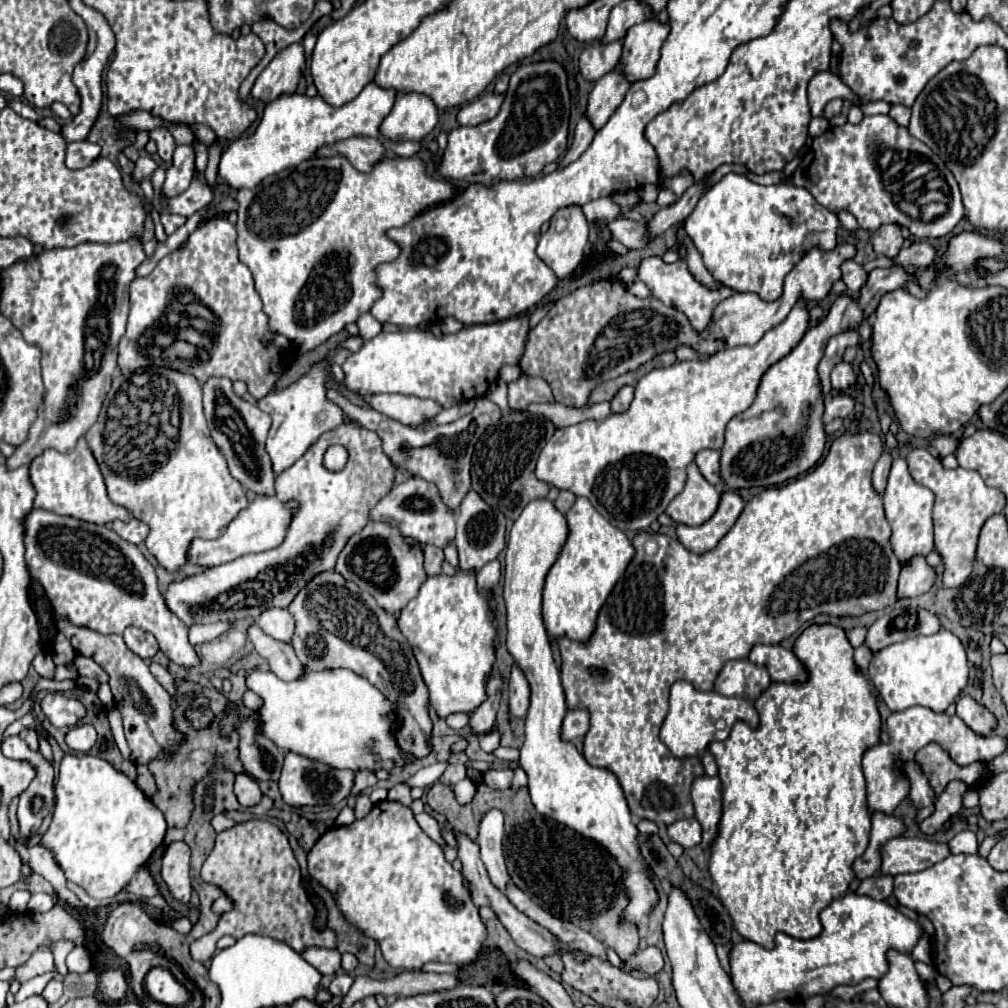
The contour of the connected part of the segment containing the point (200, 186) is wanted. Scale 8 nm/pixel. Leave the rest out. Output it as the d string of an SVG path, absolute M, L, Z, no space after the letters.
M195 169L194 179L188 189L174 199L162 199L162 207L164 207L164 213L178 213L178 215L190 217L196 211L204 209L212 201L212 197L214 193L204 181L200 181L198 171Z

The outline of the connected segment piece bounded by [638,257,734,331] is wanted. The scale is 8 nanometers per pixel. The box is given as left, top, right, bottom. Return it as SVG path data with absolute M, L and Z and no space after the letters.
M646 257L646 259L642 259L642 263L640 263L640 267L638 267L638 279L644 281L644 283L648 285L648 289L650 289L650 293L652 293L656 299L660 299L664 305L670 305L670 307L682 311L682 313L688 317L690 325L692 325L696 331L704 331L706 325L708 325L710 319L712 319L714 307L716 307L722 299L728 299L728 297L734 293L730 287L720 287L718 291L710 291L710 289L706 289L704 285L700 285L700 283L690 275L690 271L688 271L684 259L678 259L678 261L672 263L672 265L666 265L660 257Z

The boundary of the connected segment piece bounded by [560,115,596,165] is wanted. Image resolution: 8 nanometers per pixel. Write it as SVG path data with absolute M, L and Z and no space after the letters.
M582 115L582 119L580 119L578 125L576 125L576 131L574 131L572 147L570 147L570 151L566 153L566 157L564 157L564 161L562 161L560 165L566 165L566 163L578 159L578 155L582 155L582 151L586 151L586 147L592 143L594 133L596 133L596 129L592 127L590 119L588 119L586 115Z

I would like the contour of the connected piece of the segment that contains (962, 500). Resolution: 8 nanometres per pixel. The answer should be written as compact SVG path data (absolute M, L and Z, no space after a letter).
M912 449L906 455L906 463L914 481L918 485L928 487L936 497L934 509L932 509L934 549L940 553L942 563L944 563L942 585L946 589L960 587L972 573L972 563L974 563L978 535L980 535L982 525L986 523L988 517L1004 511L1006 497L1002 495L1002 491L988 487L984 479L978 475L978 471L968 471L962 467L944 469L940 459L932 457L926 449Z

